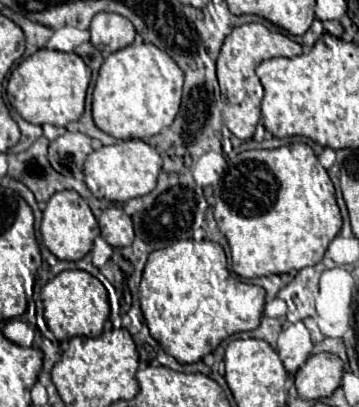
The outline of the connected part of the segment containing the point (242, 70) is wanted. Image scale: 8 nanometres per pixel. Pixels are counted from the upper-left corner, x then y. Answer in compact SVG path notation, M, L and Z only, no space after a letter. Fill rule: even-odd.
M246 23L234 27L224 43L216 61L220 91L226 99L224 103L224 123L238 139L252 139L256 125L260 121L260 101L262 101L262 83L256 77L256 67L272 57L296 57L302 53L302 47L290 37L268 29L262 23Z

